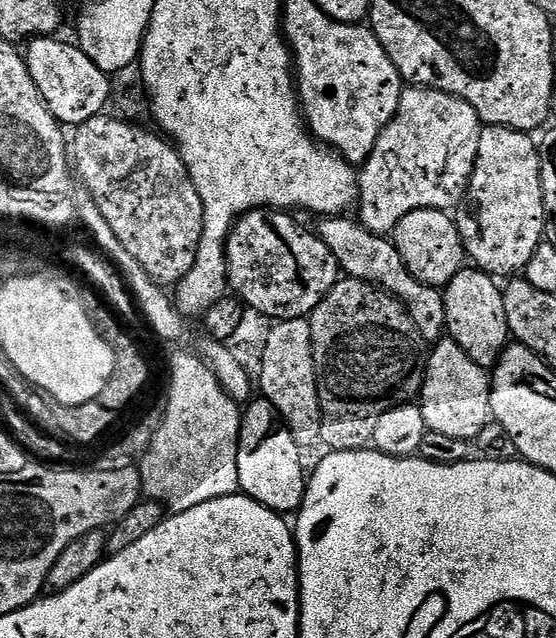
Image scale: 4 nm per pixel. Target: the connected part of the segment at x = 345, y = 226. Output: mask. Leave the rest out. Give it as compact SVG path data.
M338 218L333 221L334 231L321 231L320 237L324 244L336 256L345 273L356 280L364 280L374 284L384 291L391 293L397 300L401 300L411 309L415 317L415 324L424 337L425 343L437 343L445 333L447 327L447 312L443 291L432 285L425 285L410 274L404 259L398 252L396 245L381 233L372 232L355 219Z

